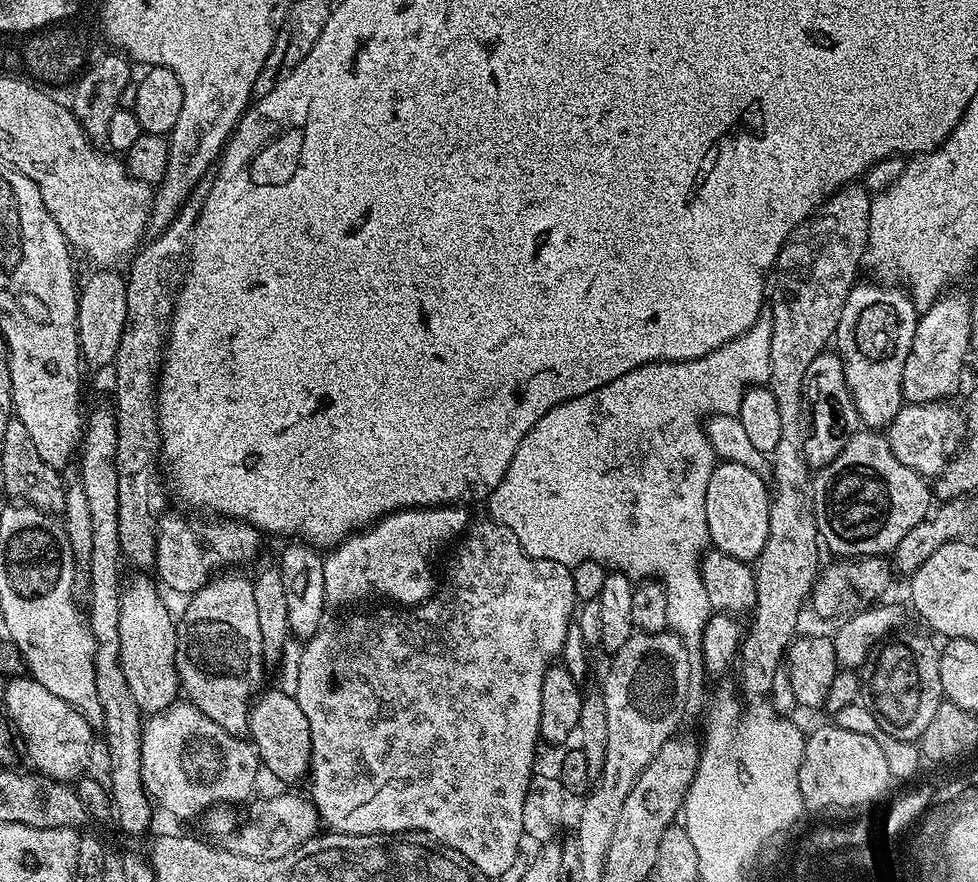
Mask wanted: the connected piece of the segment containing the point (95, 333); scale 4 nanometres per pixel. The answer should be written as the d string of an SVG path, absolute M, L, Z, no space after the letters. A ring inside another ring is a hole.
M96 270L96 273L93 274L92 277L89 278L88 281L83 281L82 287L78 292L78 303L76 306L76 334L80 338L80 351L82 353L83 359L85 361L88 360L93 365L91 366L93 369L99 370L105 366L111 365L116 358L116 351L118 350L118 346L120 345L120 339L122 338L122 330L124 329L124 323L126 322L126 280L123 275L120 276L116 273L116 270Z

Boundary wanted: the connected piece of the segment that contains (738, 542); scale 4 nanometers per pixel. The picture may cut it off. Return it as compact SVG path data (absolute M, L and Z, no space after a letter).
M720 462L713 467L710 486L706 486L706 526L715 551L745 562L755 561L762 554L768 537L770 503L770 488L764 484L765 477L741 464Z

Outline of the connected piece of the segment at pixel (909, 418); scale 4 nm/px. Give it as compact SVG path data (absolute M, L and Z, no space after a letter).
M937 402L935 404L905 403L900 413L893 418L886 429L888 445L902 462L902 466L910 466L910 470L920 473L925 478L935 478L944 469L950 457L957 451L956 431L961 431L962 416L951 408L951 403Z

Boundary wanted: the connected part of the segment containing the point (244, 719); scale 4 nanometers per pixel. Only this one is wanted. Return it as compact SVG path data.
M220 574L209 580L206 587L198 590L191 597L192 600L184 608L184 613L178 616L178 627L176 630L176 668L180 671L180 682L183 691L188 692L187 699L193 704L196 709L202 714L206 714L208 718L214 722L218 722L218 726L222 726L222 730L226 730L231 736L241 738L249 735L248 716L250 713L250 705L254 697L261 691L260 683L264 680L266 669L264 659L262 658L262 626L258 626L258 605L254 602L254 586L249 577L244 576L224 576L228 574Z

